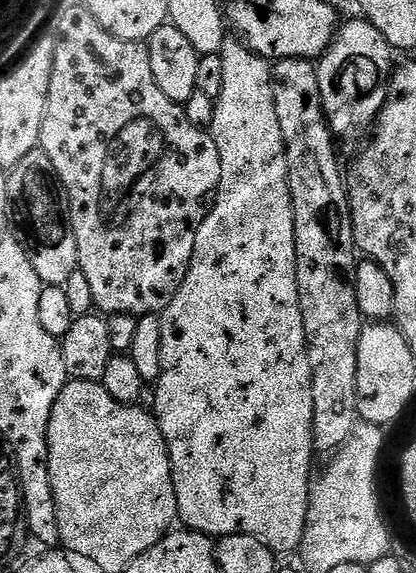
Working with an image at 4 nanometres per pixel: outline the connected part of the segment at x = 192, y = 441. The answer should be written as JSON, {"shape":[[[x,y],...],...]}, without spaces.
{"shape":[[[227,39],[222,45],[222,62],[224,63],[224,87],[220,87],[220,95],[214,102],[216,107],[216,115],[212,119],[209,132],[212,134],[214,142],[216,143],[216,151],[220,151],[220,171],[222,178],[218,184],[218,191],[214,195],[214,203],[210,207],[210,213],[204,219],[204,223],[200,223],[200,231],[196,231],[196,247],[192,251],[192,259],[188,267],[188,275],[184,275],[184,283],[180,287],[180,291],[176,291],[176,295],[162,314],[162,334],[160,335],[160,375],[156,382],[155,388],[155,405],[153,407],[153,415],[158,420],[160,431],[166,440],[168,447],[168,455],[170,456],[170,466],[172,467],[172,483],[176,491],[176,507],[178,508],[178,521],[181,522],[187,530],[195,533],[205,533],[211,539],[220,537],[227,537],[228,535],[252,535],[256,539],[260,539],[260,543],[264,543],[276,555],[282,553],[290,553],[301,550],[302,540],[304,539],[304,527],[308,519],[308,507],[310,506],[310,487],[312,484],[312,473],[310,477],[310,468],[314,465],[314,457],[316,458],[316,450],[314,447],[314,412],[312,411],[312,391],[310,384],[312,383],[312,371],[310,370],[310,360],[308,359],[308,351],[306,350],[306,332],[304,331],[304,315],[300,311],[300,299],[298,298],[298,284],[296,283],[296,231],[294,230],[294,208],[292,207],[292,195],[290,194],[290,179],[288,177],[288,167],[286,166],[286,144],[284,143],[284,135],[280,131],[280,119],[276,119],[276,103],[274,102],[274,74],[272,72],[272,65],[267,58],[262,57],[259,53],[253,53],[248,46],[238,39]]]}

